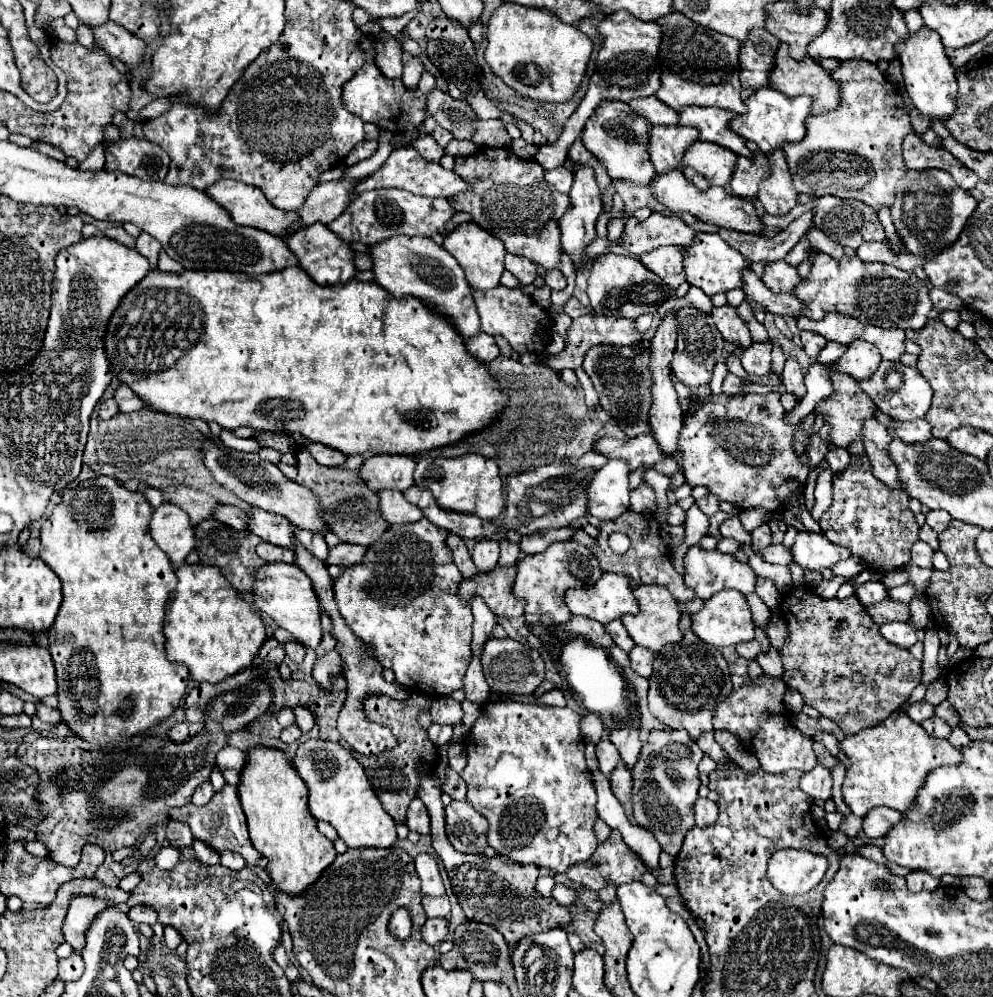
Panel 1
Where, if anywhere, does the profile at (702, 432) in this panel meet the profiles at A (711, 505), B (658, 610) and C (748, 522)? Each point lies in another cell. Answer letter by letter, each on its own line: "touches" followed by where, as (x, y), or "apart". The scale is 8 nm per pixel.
A: touches (715, 495)
B: apart
C: touches (757, 508)

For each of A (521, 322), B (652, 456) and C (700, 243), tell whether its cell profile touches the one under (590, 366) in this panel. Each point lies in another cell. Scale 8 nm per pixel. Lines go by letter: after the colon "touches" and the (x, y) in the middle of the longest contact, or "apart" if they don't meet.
A: apart
B: touches (639, 434)
C: apart

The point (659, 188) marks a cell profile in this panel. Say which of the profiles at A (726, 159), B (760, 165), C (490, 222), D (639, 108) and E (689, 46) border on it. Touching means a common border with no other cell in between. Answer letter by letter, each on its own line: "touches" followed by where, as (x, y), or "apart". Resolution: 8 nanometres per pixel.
A: touches (717, 186)
B: touches (742, 196)
C: apart
D: apart
E: apart

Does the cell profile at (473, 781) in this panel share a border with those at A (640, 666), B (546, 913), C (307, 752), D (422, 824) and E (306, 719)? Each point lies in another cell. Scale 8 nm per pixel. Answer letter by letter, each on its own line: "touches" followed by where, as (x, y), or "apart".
A: apart
B: touches (518, 862)
C: apart
D: apart
E: apart

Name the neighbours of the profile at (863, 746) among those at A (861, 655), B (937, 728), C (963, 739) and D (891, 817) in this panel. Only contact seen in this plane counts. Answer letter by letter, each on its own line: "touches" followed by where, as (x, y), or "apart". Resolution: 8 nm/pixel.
A: touches (871, 726)
B: touches (932, 735)
C: touches (952, 744)
D: touches (883, 806)

